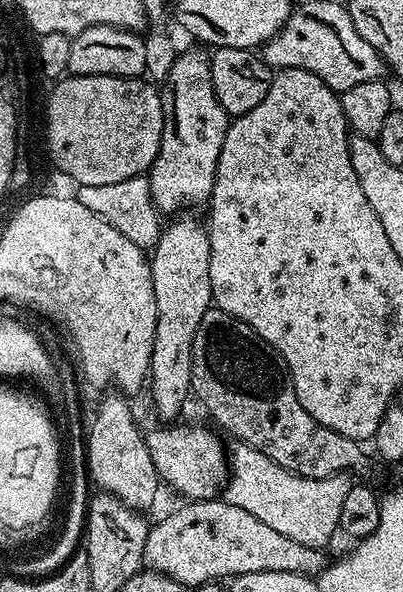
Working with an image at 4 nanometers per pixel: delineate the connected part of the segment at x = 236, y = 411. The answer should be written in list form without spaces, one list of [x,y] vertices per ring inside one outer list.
[[[211,306],[200,317],[192,345],[193,398],[206,406],[206,411],[240,443],[260,449],[276,465],[300,477],[332,477],[355,473],[366,463],[363,444],[349,439],[328,425],[320,425],[296,397],[286,362],[268,341],[264,341],[244,321]]]

